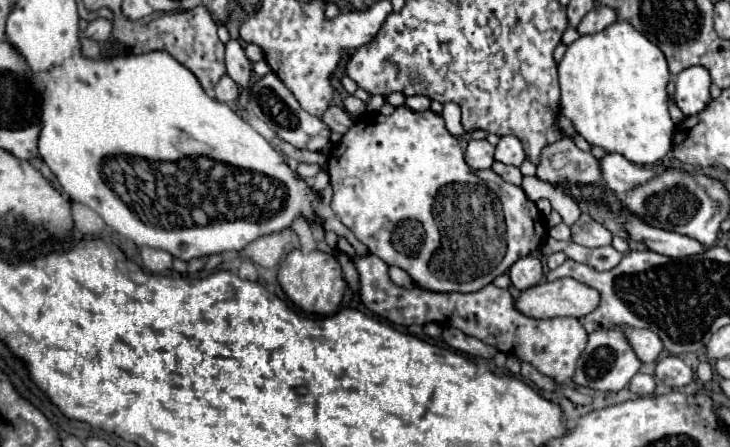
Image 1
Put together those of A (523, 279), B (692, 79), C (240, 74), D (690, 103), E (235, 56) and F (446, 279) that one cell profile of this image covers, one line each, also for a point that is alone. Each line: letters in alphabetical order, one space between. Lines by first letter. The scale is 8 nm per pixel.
A
B D
C E
F

